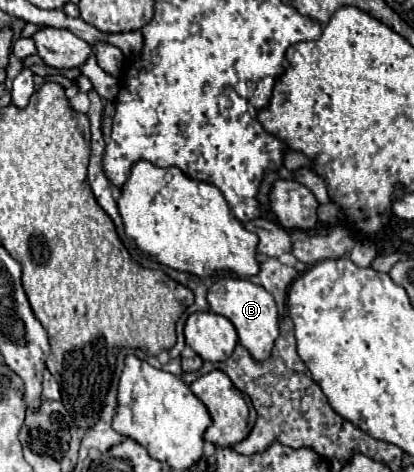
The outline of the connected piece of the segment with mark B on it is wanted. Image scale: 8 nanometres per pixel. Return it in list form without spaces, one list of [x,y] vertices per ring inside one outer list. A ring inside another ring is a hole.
[[[239,277],[219,279],[209,287],[207,303],[213,313],[227,317],[235,325],[239,343],[253,355],[253,359],[267,359],[269,357],[269,351],[273,349],[277,331],[279,331],[279,327],[277,327],[279,315],[277,315],[273,297],[261,285],[255,285],[249,279],[239,279]]]

